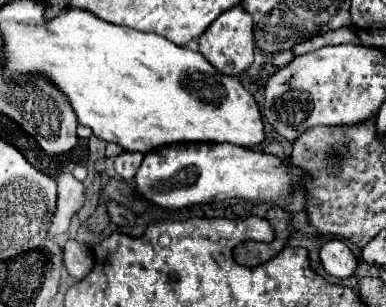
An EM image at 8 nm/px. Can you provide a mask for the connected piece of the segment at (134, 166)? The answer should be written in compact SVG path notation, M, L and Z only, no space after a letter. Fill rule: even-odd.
M122 152L114 160L114 168L124 180L132 180L132 176L138 172L138 168L142 164L142 158L144 158L144 154L140 154L140 152Z

